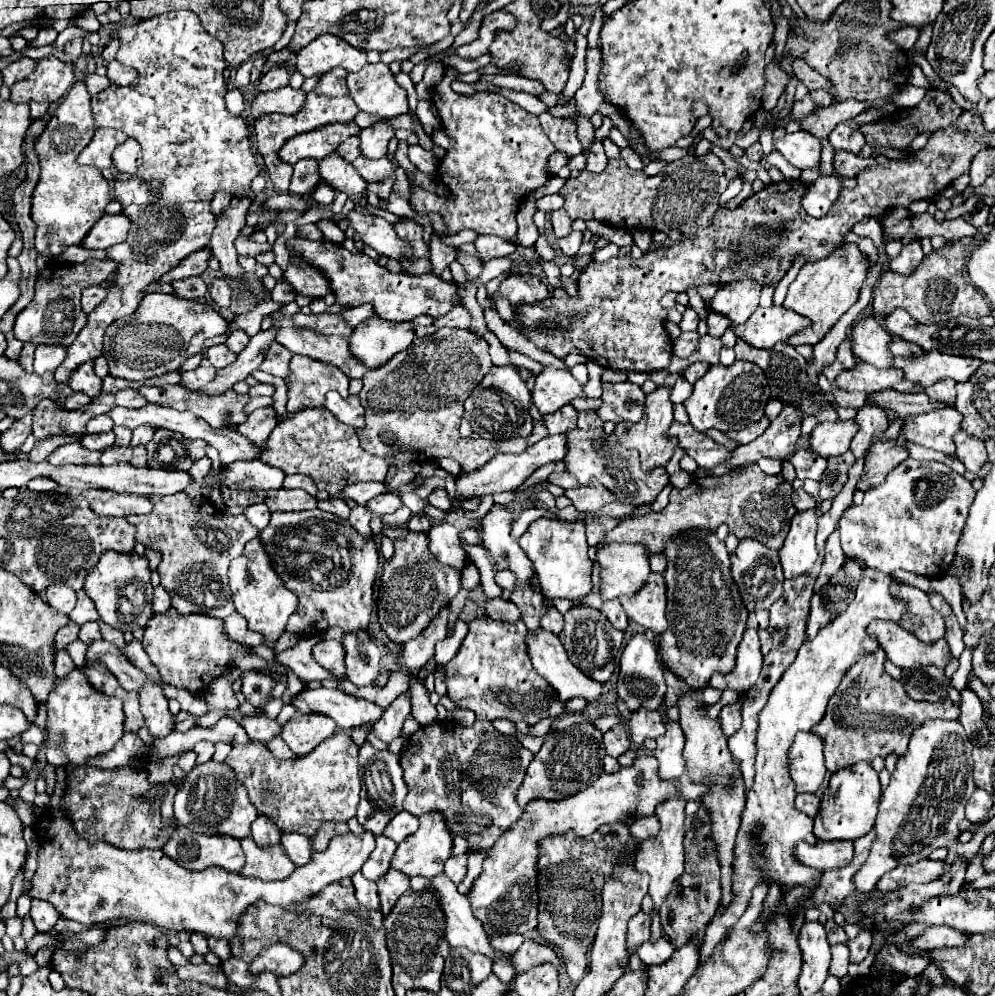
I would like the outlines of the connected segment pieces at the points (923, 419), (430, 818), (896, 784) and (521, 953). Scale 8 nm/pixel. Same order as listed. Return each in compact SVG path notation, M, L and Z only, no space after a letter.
M954 408L932 410L920 416L908 416L902 420L902 434L906 440L920 444L924 448L932 448L944 454L954 454L952 434L960 430L962 414Z
M430 812L418 818L420 826L418 830L408 836L404 842L398 844L394 858L392 858L392 868L404 872L408 878L414 876L424 876L424 878L434 878L436 874L444 872L444 864L450 858L450 850L452 850L452 834L448 824L444 822L444 816L440 812Z
M926 720L918 730L912 732L908 750L898 758L896 770L892 772L888 788L882 792L880 798L880 810L876 816L876 838L872 842L870 854L866 862L860 866L860 870L854 874L852 882L858 892L866 894L876 888L876 882L884 872L894 870L900 864L914 864L918 860L928 858L928 854L934 848L940 846L952 846L958 844L958 824L964 820L964 806L974 792L974 780L972 780L972 744L968 742L968 736L964 734L964 728L959 721Z
M526 940L526 942L512 954L512 966L514 966L516 974L526 972L526 970L530 970L532 966L538 966L540 962L552 962L558 970L562 970L560 958L556 958L556 952L554 952L550 946L536 944L536 942L532 942L532 940Z

